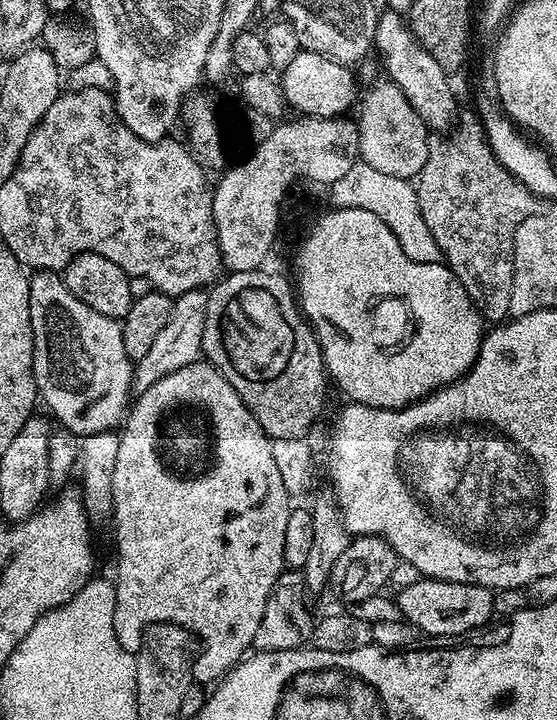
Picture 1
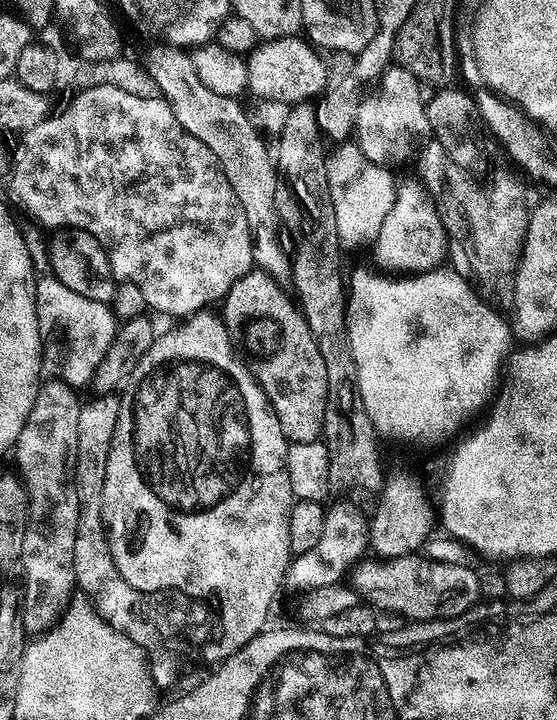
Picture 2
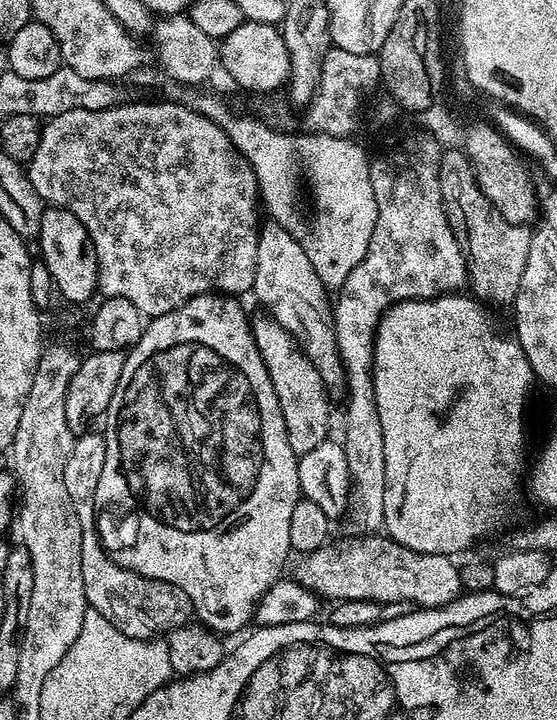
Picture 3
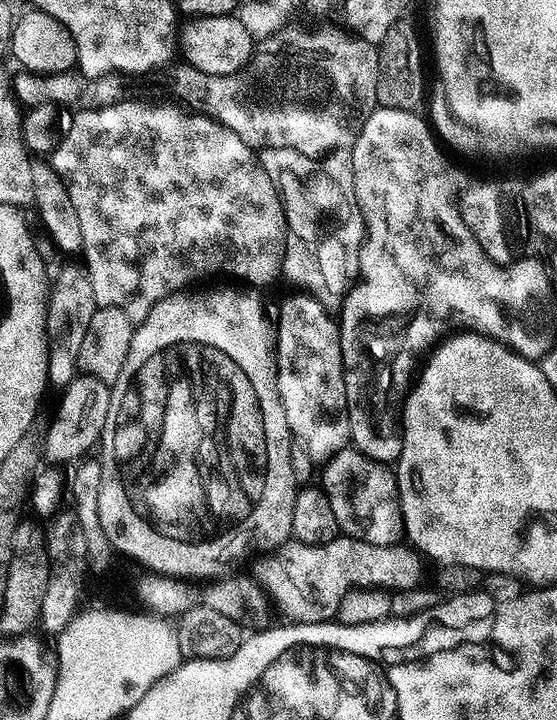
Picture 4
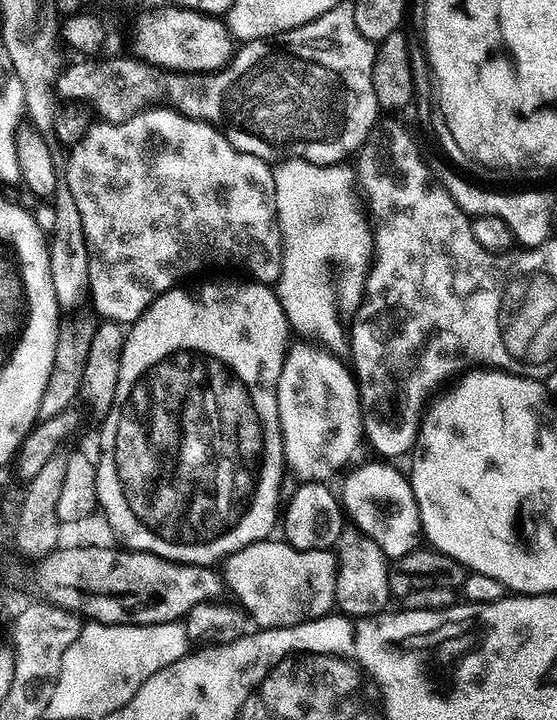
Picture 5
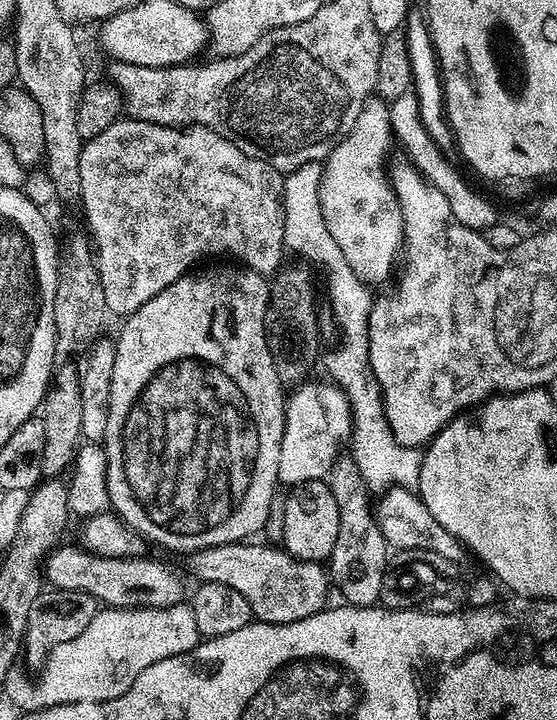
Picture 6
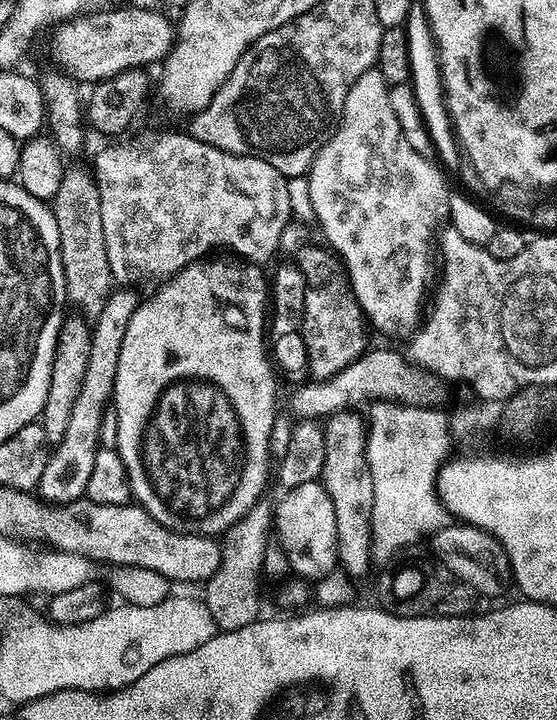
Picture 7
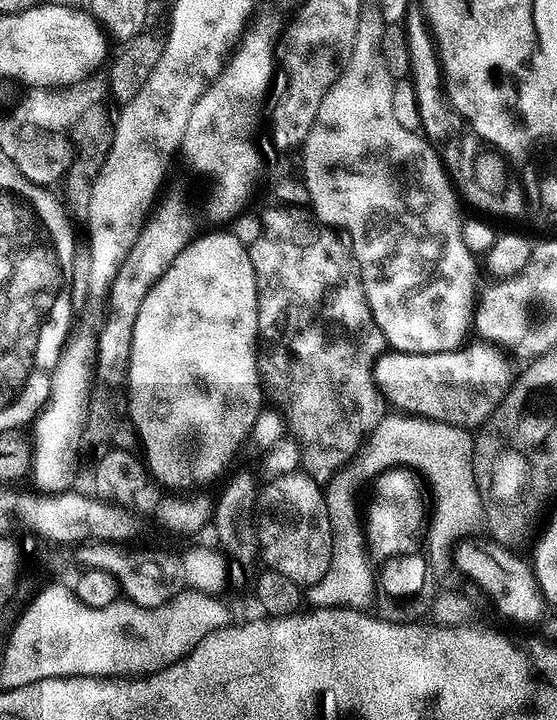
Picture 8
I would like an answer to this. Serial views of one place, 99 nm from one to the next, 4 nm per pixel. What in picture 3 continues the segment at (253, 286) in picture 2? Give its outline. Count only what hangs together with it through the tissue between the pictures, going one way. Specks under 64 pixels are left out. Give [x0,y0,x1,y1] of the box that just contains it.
[251,315,330,458]

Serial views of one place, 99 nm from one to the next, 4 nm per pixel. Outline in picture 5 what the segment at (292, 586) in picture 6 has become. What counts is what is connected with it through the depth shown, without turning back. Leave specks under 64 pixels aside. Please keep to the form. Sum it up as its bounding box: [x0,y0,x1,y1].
[222,539,336,629]

